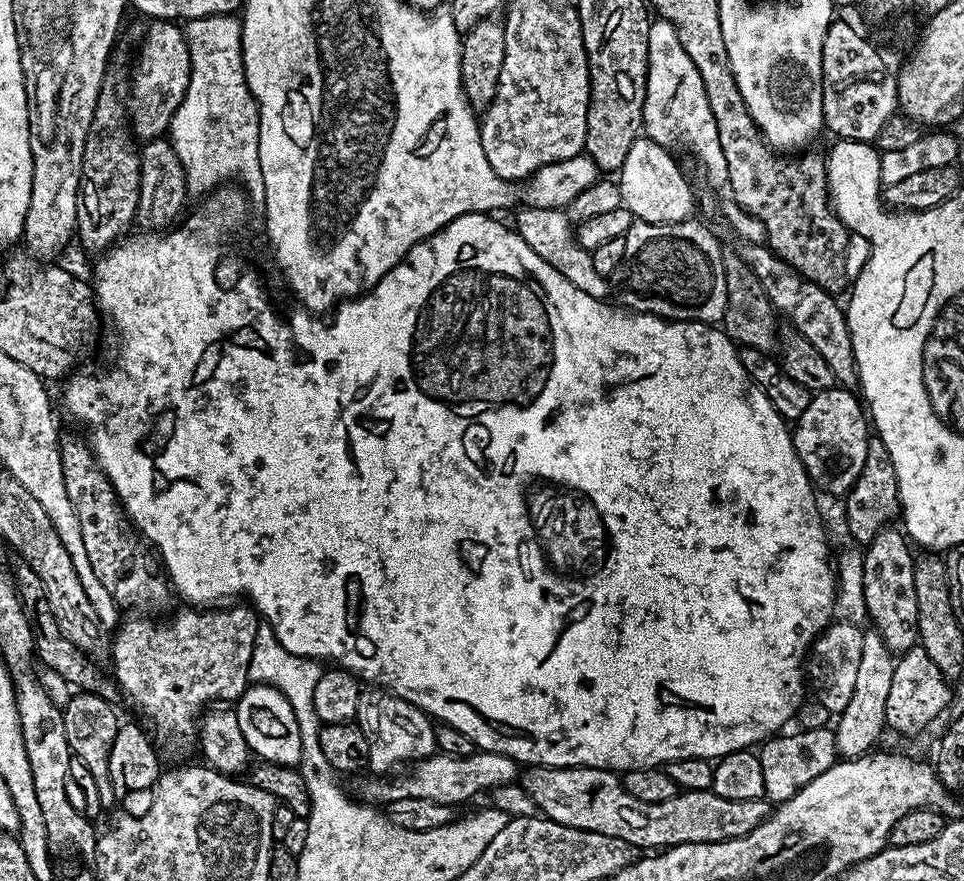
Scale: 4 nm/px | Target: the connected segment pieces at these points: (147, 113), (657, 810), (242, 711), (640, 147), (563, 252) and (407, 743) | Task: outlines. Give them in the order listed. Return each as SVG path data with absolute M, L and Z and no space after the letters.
M152 20L144 32L140 53L136 56L136 68L130 72L128 115L135 139L140 142L163 137L171 129L172 116L178 110L190 82L192 63L188 53L188 41L175 23Z
M528 766L522 772L523 788L537 804L539 811L548 819L562 826L581 828L587 832L610 834L610 838L622 838L637 850L663 850L679 844L709 844L723 840L736 840L757 828L762 821L772 815L774 808L767 799L750 802L734 802L722 798L712 791L677 791L674 798L666 802L638 802L634 794L624 789L624 781L617 773L607 768L546 768Z
M253 683L241 694L240 699L235 701L234 711L249 749L255 755L257 752L261 761L291 766L301 763L302 738L298 730L298 718L294 718L290 702L286 702L279 690L271 684Z
M639 138L634 141L626 160L618 171L618 183L620 193L624 199L623 207L632 211L633 217L638 220L645 220L651 224L681 224L683 220L693 219L696 204L692 201L692 188L684 177L682 169L676 165L673 153L667 148L647 138Z
M523 207L516 214L514 227L520 237L534 250L534 254L538 254L543 260L550 262L550 266L554 266L554 270L558 270L558 274L562 274L567 280L574 282L574 286L578 286L578 290L582 290L582 294L590 294L590 298L599 300L609 299L609 277L598 274L592 265L592 253L585 250L576 241L575 229L561 209Z
M368 686L361 691L355 723L360 725L362 734L368 739L368 768L373 773L391 773L395 764L407 765L437 751L436 730L428 713L379 686Z

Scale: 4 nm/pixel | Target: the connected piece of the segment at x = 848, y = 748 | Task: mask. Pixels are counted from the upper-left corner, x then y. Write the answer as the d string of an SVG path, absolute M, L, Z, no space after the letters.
M875 630L865 631L862 638L862 659L858 666L858 679L854 685L854 695L846 710L838 713L836 733L836 750L841 757L855 758L871 753L877 747L876 739L880 731L885 731L886 698L890 695L890 678L894 678L894 666L897 657L882 642L882 638Z

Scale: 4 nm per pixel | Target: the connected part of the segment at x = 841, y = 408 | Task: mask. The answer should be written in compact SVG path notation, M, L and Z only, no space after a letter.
M843 386L815 393L802 418L795 420L791 434L794 450L812 480L813 489L828 496L847 497L858 474L862 474L870 439L870 420L857 393Z

